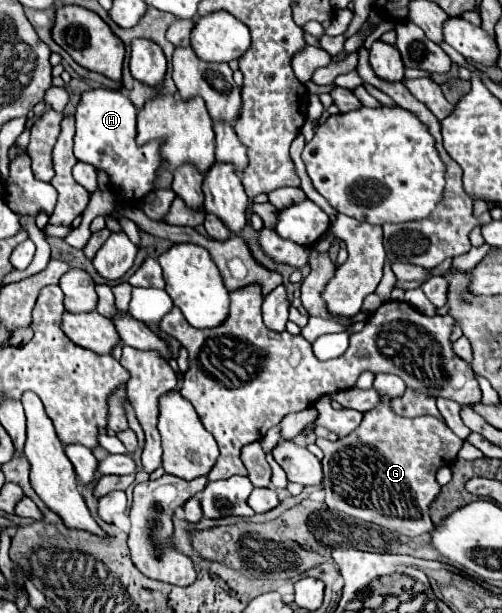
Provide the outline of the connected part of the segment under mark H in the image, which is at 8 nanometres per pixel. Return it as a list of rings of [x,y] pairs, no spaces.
[[[106,87],[84,91],[76,105],[74,117],[74,155],[78,161],[104,169],[110,175],[112,189],[124,193],[128,201],[138,201],[152,191],[152,181],[156,175],[154,171],[162,163],[162,157],[156,143],[148,143],[144,147],[136,145],[136,107],[128,97]]]

